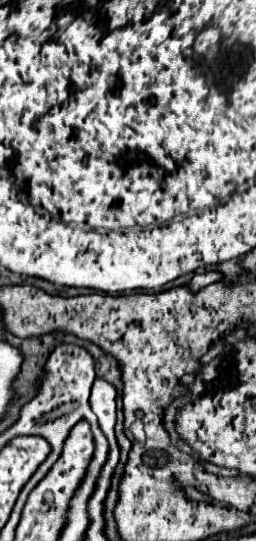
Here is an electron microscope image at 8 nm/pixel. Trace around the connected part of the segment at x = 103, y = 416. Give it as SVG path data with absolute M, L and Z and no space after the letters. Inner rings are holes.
M96 379L92 385L90 407L96 413L100 425L114 425L116 423L116 389L108 381Z

